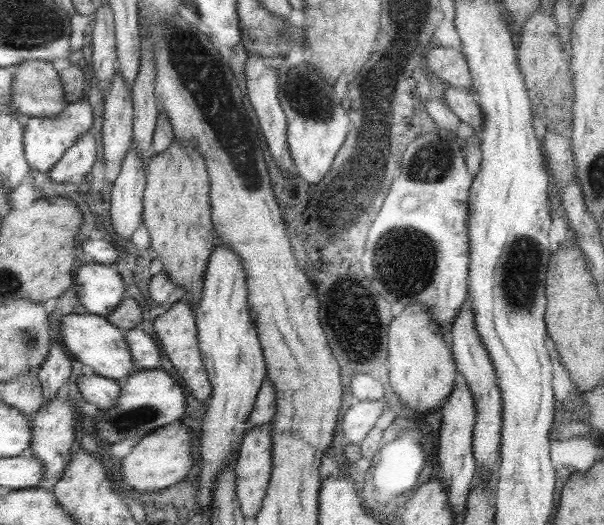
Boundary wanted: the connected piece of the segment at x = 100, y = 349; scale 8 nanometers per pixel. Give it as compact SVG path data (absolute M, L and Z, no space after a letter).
M83 311L80 314L64 315L59 319L59 335L65 352L81 363L86 372L120 382L132 373L133 362L124 340L124 331L107 321L104 316Z

